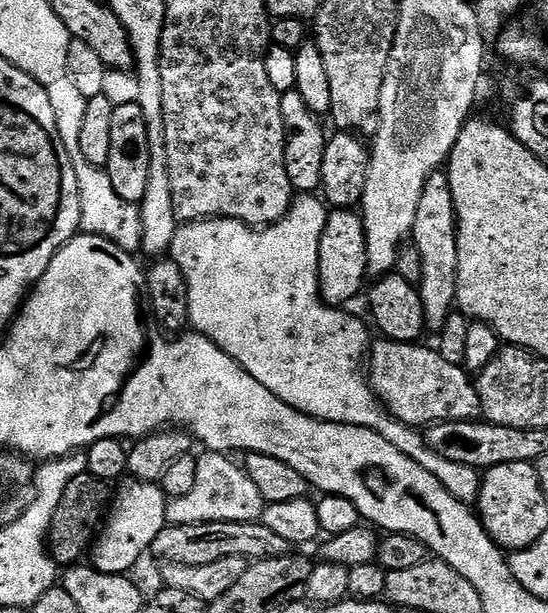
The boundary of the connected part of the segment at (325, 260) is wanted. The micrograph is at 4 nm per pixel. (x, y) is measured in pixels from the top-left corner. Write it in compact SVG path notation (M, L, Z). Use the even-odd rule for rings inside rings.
M335 208L326 217L324 234L320 238L320 262L318 263L318 289L325 304L331 308L342 308L349 300L363 295L368 280L366 267L366 239L364 222L357 211L348 208ZM366 280L366 281L365 281ZM362 283L363 288L362 288Z

